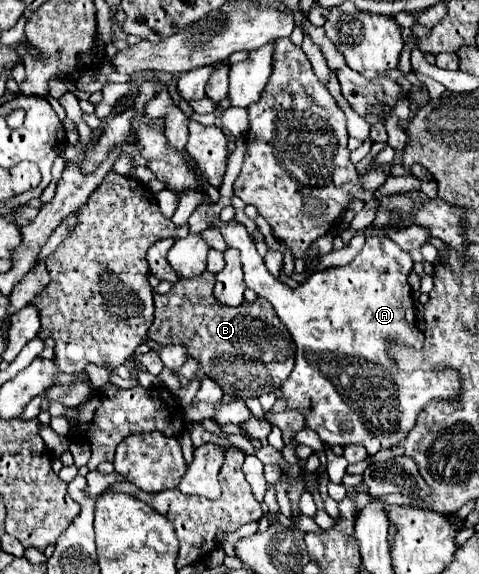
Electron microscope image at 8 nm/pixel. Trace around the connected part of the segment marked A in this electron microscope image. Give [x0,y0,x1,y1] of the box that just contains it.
[212,218,462,456]

